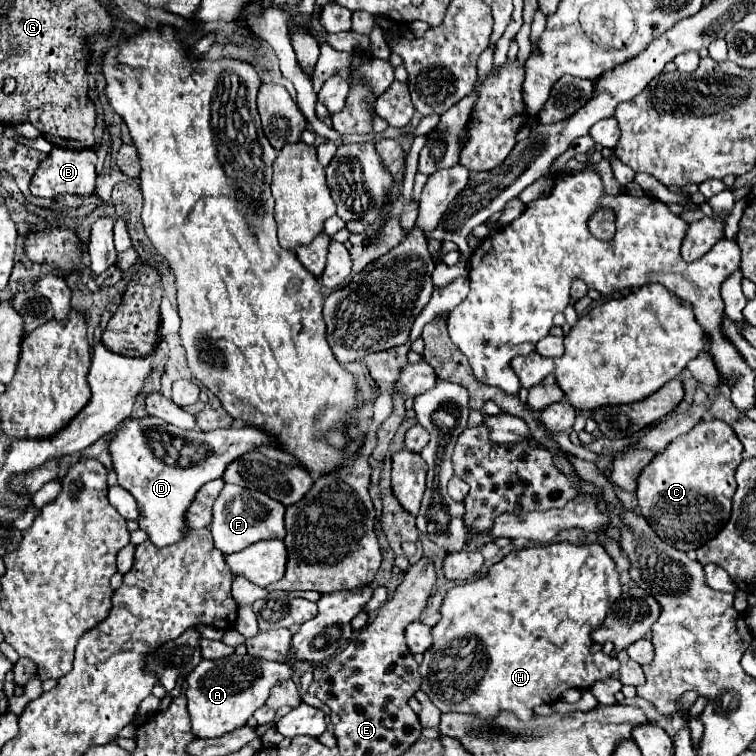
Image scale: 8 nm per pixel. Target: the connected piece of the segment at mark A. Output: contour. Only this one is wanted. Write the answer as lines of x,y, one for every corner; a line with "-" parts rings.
227,656
221,660
203,660
187,674
187,708
191,716
191,732
197,738
217,738
227,732
233,732
247,724
257,708
269,698
269,690
277,680
291,678
293,670
289,664
267,662
259,658
245,656

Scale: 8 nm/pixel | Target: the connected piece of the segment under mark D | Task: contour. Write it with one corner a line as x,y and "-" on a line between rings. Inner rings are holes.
155,416
143,418
127,418
109,438
109,454
113,462
113,470
117,474
117,484
123,486
139,504
139,528
147,532
155,546
169,546
183,538
185,510
193,502
197,490
215,478
221,478
229,462
237,460
239,456
253,452
261,446
281,448
279,440
261,432
261,428
245,426
245,428
227,428
227,430
179,430
177,426
167,424
-
151,442
163,442
167,456
157,458

